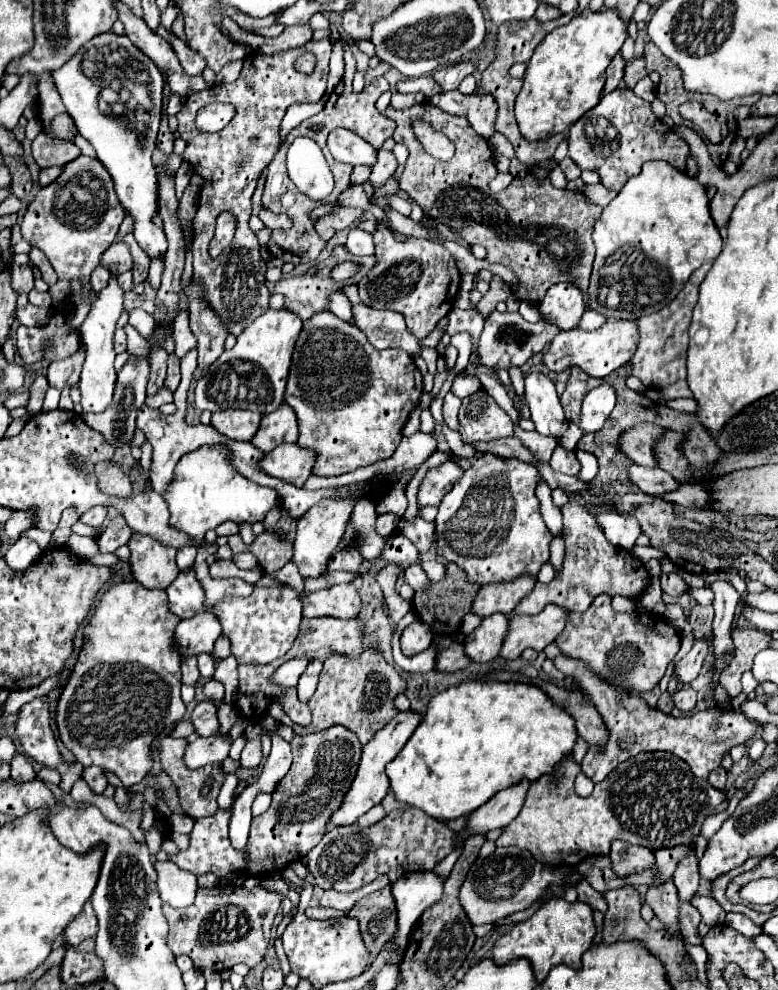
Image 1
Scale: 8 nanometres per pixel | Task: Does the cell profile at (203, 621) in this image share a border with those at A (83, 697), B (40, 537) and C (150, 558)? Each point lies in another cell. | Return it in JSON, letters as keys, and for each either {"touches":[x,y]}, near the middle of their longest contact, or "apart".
{"A":{"touches":[176,641]},"B":"apart","C":"apart"}

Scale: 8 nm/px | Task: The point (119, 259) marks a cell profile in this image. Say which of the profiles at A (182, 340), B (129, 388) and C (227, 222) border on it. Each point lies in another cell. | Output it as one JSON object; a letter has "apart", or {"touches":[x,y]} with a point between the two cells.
{"A":"apart","B":"apart","C":"apart"}

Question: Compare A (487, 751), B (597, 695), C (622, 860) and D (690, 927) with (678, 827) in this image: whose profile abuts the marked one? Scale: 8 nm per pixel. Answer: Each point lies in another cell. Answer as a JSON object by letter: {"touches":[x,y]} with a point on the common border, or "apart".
{"A":{"touches":[553,768]},"B":{"touches":[657,751]},"C":{"touches":[629,843]},"D":"apart"}

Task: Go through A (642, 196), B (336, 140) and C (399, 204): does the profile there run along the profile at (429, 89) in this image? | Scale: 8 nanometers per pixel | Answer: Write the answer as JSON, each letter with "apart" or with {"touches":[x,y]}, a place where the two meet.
{"A":"apart","B":"apart","C":"apart"}

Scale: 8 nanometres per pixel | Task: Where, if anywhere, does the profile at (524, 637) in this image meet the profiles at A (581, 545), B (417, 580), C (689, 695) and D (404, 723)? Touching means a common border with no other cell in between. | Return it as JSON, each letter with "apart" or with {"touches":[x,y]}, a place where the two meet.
{"A":{"touches":[543,608]},"B":"apart","C":"apart","D":"apart"}

